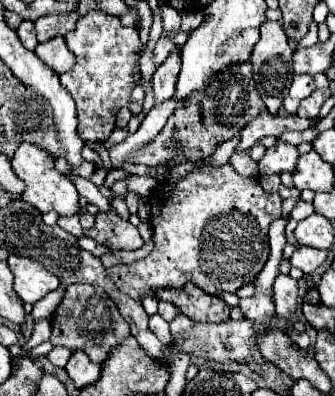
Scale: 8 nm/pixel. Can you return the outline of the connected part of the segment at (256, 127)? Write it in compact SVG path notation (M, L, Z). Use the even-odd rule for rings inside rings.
M261 110L257 118L253 118L245 130L241 132L241 138L239 138L239 144L235 148L235 152L242 152L251 150L251 146L255 142L259 142L261 138L265 136L275 136L279 138L283 132L287 130L305 130L311 126L311 120L309 118L299 118L297 114L291 114L291 116L271 116L269 110Z

